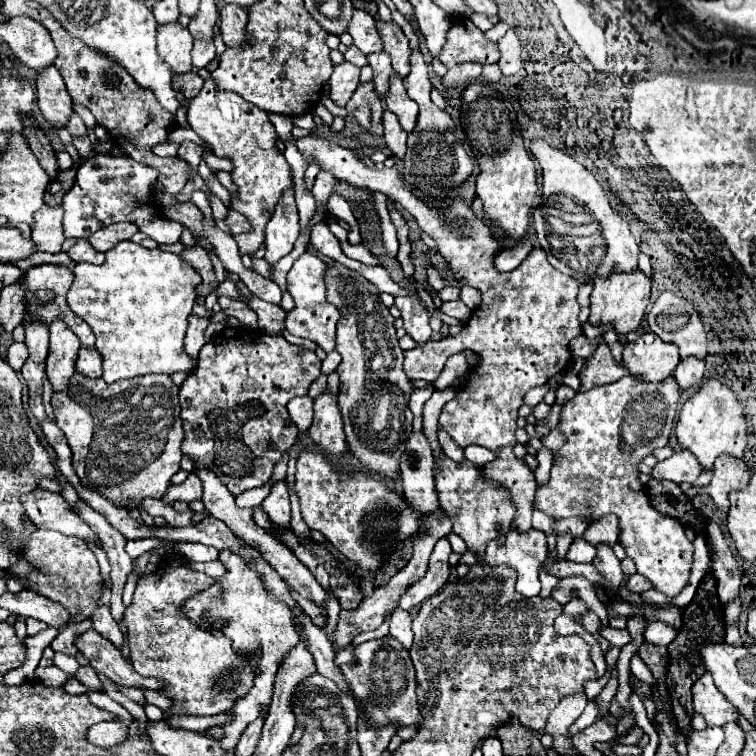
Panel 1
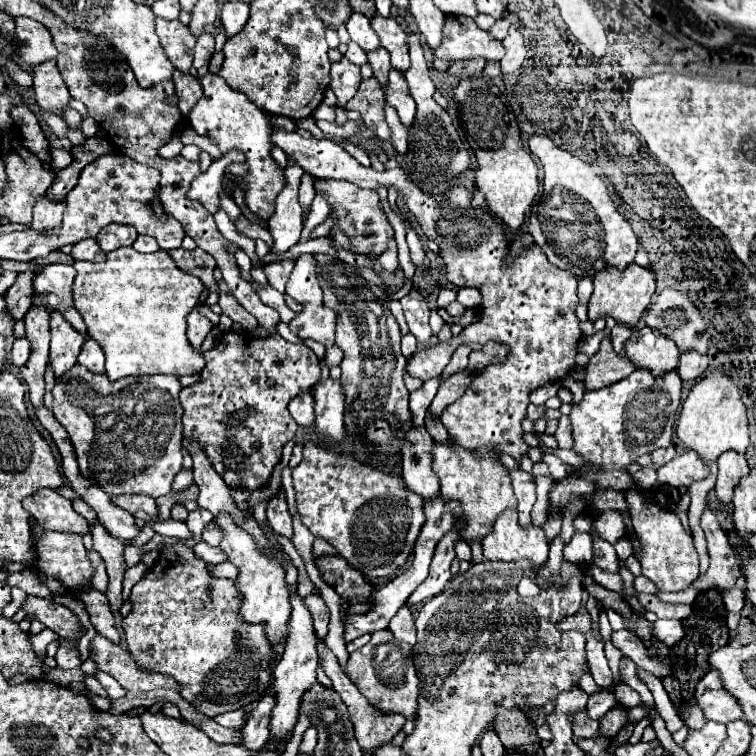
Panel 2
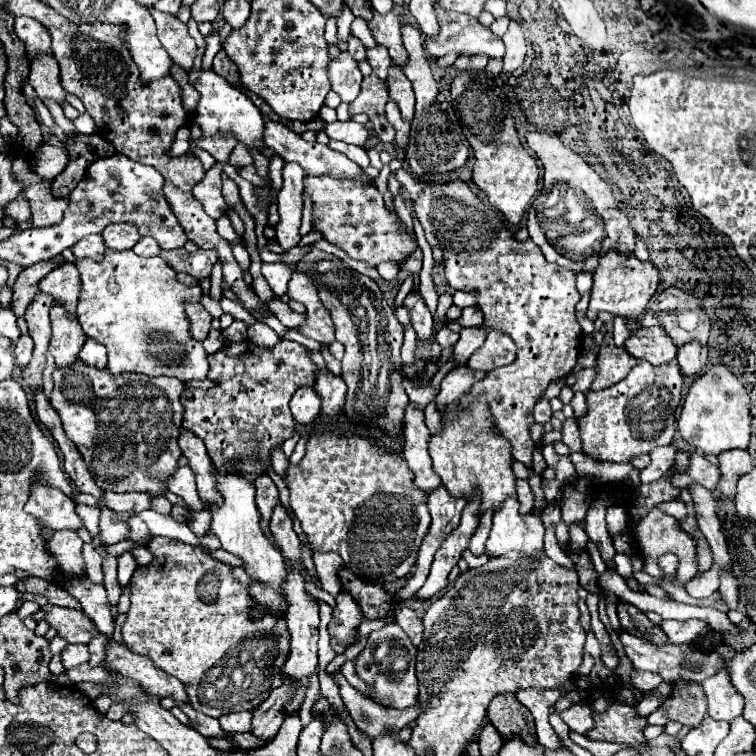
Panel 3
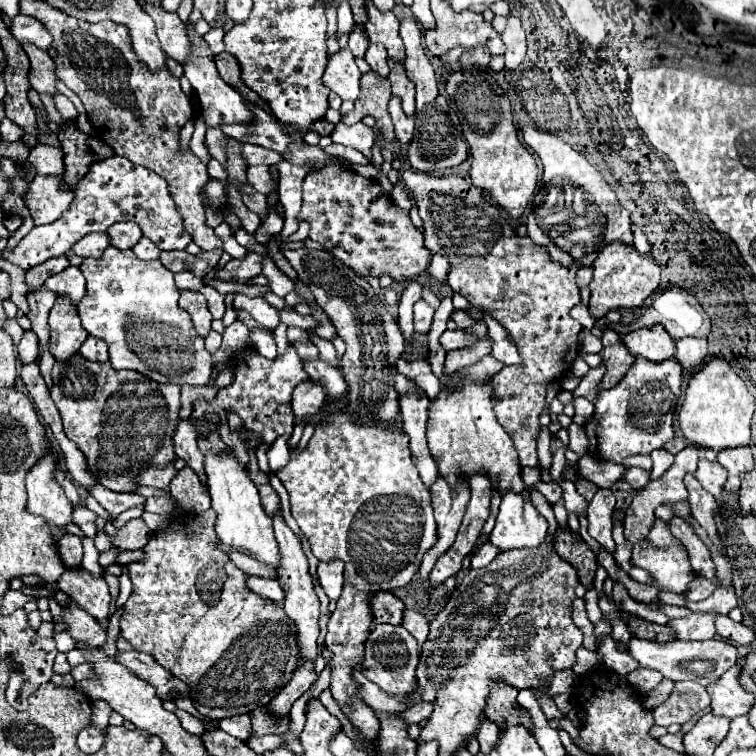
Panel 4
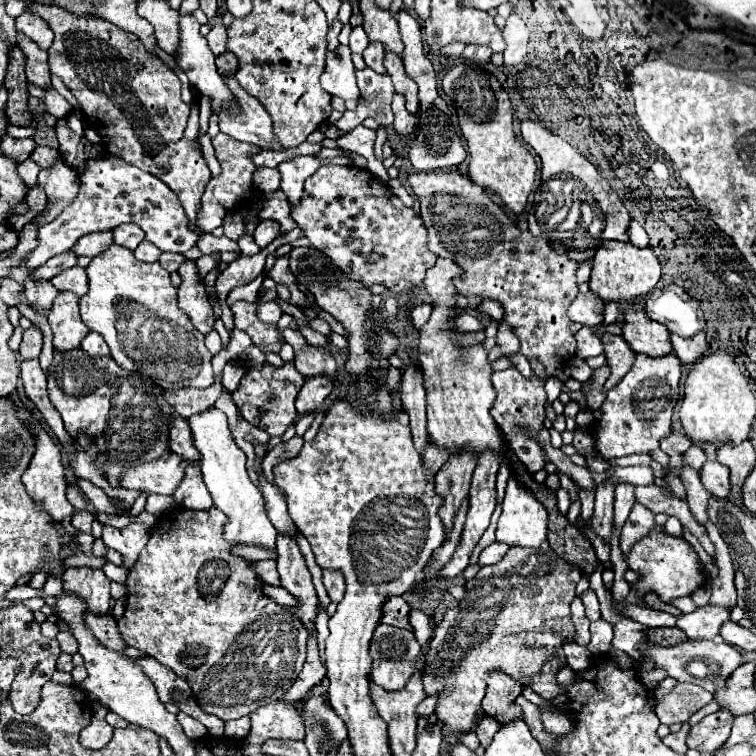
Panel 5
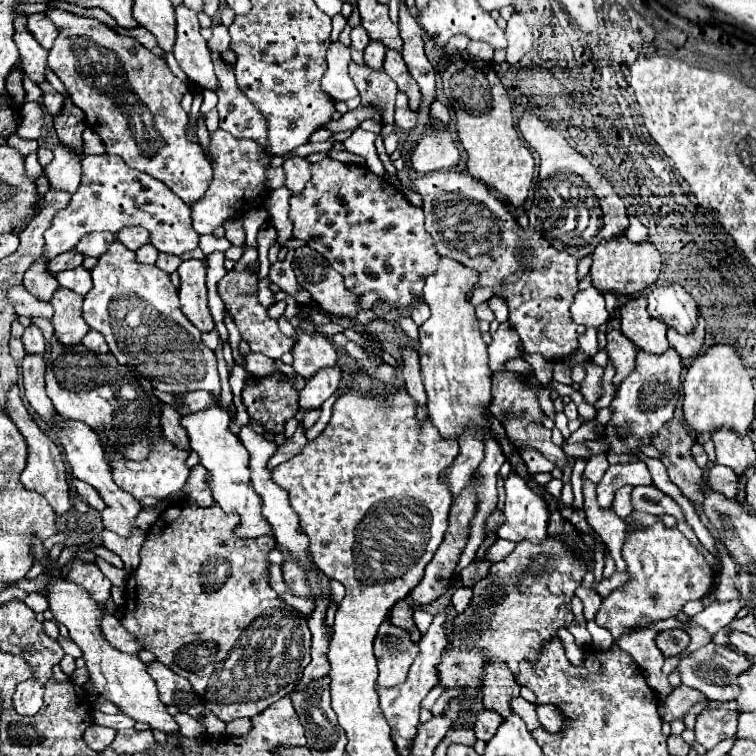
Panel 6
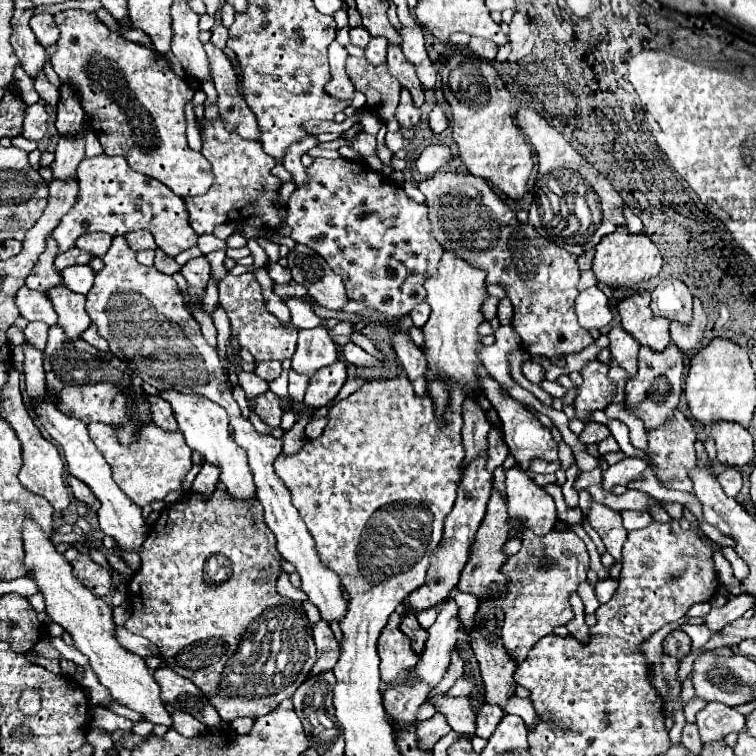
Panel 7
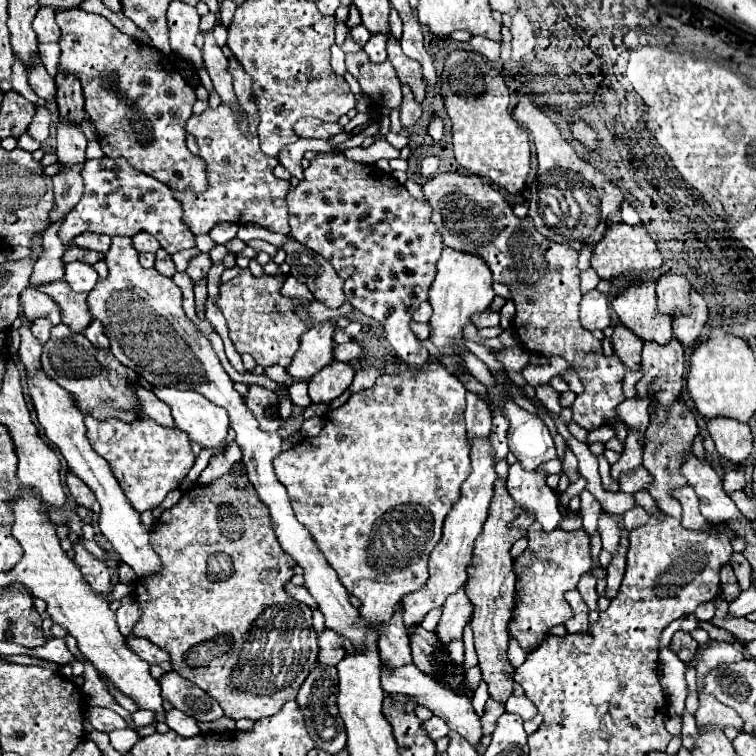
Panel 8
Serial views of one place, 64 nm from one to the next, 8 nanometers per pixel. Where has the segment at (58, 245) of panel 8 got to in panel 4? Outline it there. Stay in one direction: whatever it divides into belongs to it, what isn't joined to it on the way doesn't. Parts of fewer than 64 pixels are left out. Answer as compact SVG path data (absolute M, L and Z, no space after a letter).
M40 286L40 288L32 288L26 298L28 298L28 304L30 304L30 316L28 318L32 322L32 330L40 338L40 350L42 350L46 346L48 338L50 338L48 314L50 314L50 308L54 306L58 294L52 292L46 286Z

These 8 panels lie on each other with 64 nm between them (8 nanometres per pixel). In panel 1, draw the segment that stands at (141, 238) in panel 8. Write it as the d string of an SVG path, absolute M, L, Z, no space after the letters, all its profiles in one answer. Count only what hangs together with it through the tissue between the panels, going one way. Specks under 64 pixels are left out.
M110 224L108 228L100 228L100 232L94 232L88 240L98 252L108 252L122 240L130 240L138 228L134 224Z

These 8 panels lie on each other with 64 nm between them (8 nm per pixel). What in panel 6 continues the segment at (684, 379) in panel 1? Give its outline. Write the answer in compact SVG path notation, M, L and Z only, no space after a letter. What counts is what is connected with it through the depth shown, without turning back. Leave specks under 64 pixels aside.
M700 318L698 326L690 334L686 334L686 336L678 334L676 328L668 328L668 342L670 342L670 346L684 360L690 360L690 358L698 356L700 350L702 350L702 344L704 344L704 326L706 326L706 322Z

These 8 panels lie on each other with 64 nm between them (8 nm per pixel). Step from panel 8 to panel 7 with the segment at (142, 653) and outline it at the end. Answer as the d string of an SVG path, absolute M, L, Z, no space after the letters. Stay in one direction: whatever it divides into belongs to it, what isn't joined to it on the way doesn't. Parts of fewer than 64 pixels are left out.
M116 626L116 638L120 640L120 644L122 644L126 650L130 650L130 652L142 656L142 658L160 656L160 650L156 648L156 644L152 644L148 638L140 638L140 636L128 632L124 626Z

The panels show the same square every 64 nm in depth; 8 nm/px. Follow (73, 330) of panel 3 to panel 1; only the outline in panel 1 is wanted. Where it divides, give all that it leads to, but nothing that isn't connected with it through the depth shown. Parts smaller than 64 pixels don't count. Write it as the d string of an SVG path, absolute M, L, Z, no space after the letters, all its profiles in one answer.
M54 320L50 324L50 354L46 360L46 374L54 386L54 392L68 386L70 376L76 372L74 364L78 358L78 350L78 336L62 320Z

